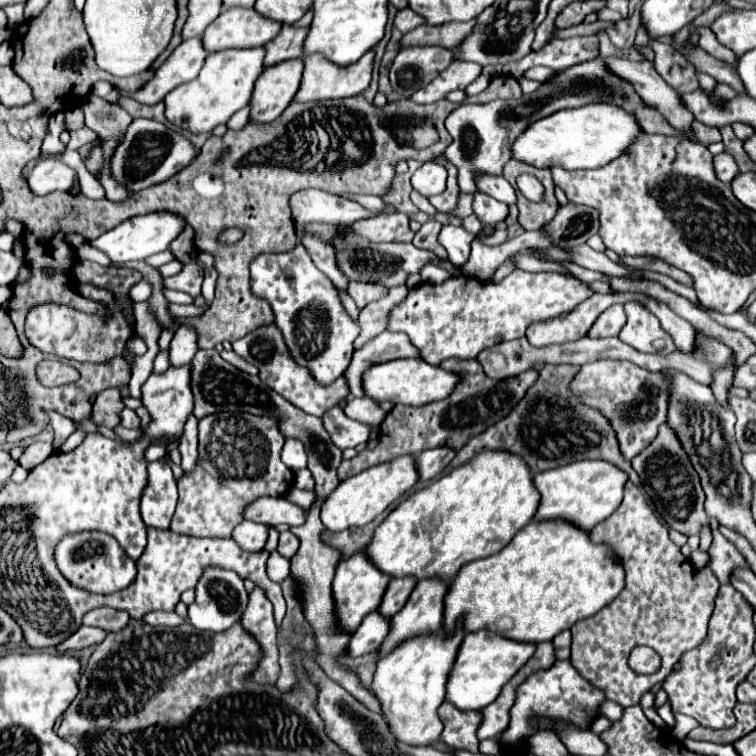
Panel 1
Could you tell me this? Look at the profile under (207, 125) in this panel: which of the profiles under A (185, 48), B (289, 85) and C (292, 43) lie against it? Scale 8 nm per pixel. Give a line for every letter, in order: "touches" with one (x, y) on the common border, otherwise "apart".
A: touches (189, 80)
B: touches (253, 85)
C: touches (263, 56)

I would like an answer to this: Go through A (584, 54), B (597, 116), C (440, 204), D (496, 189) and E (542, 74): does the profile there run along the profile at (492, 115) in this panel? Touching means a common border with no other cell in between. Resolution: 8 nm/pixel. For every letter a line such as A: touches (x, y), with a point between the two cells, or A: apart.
A: touches (576, 64)
B: touches (576, 107)
C: touches (457, 172)
D: touches (482, 173)
E: touches (548, 78)

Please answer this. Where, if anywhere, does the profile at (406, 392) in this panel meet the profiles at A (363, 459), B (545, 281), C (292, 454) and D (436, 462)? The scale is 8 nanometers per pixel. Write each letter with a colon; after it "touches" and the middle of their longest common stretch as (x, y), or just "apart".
A: touches (434, 400)
B: touches (429, 362)
C: apart
D: apart

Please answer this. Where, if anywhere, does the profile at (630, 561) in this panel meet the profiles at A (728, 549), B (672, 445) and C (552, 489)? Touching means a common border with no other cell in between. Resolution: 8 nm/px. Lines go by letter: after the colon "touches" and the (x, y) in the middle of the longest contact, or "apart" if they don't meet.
A: touches (714, 574)
B: touches (655, 509)
C: touches (614, 511)

